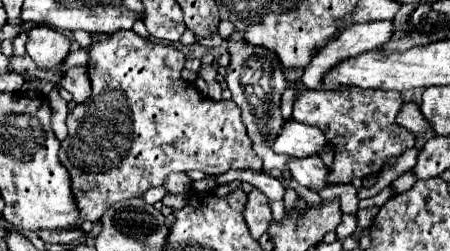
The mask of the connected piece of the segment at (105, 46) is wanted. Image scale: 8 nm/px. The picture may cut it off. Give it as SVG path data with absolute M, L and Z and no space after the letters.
M120 30L120 32L108 34L104 40L96 40L90 46L90 50L88 50L88 74L90 74L90 80L92 80L92 94L86 102L78 104L68 114L68 118L66 118L68 136L60 144L60 160L66 166L66 170L70 172L70 178L72 178L72 184L74 184L74 196L78 196L78 208L82 212L82 220L90 220L90 222L100 220L100 216L106 212L106 208L110 208L112 204L122 202L122 200L144 196L146 190L150 190L154 186L162 186L166 182L168 174L172 174L172 172L202 170L202 172L208 172L208 174L224 174L224 172L236 170L236 168L254 170L254 172L262 170L262 160L252 150L252 142L246 134L246 126L242 124L238 104L234 100L216 102L216 100L210 100L210 98L206 98L206 102L204 102L200 92L192 84L182 80L182 76L180 76L182 68L184 68L184 54L180 50L176 50L170 44L160 44L160 42L152 42L148 38L142 38L132 30Z

